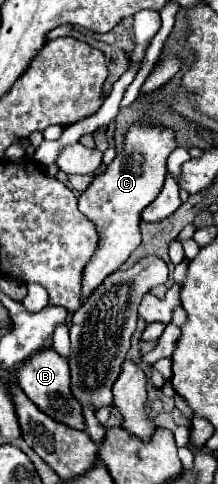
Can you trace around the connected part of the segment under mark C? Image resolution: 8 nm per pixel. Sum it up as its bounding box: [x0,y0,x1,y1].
[78,123,176,301]

